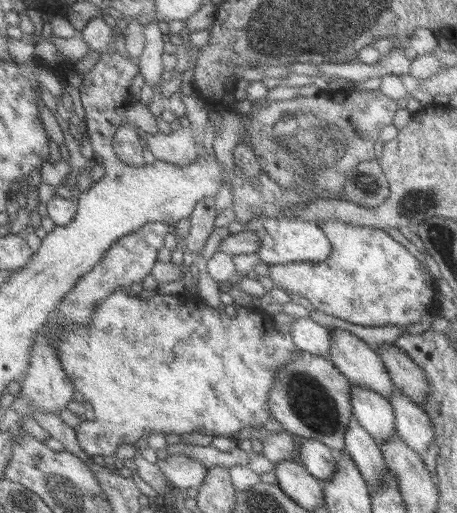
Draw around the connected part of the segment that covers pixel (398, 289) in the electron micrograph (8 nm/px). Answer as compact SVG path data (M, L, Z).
M322 220L316 226L322 229L330 243L330 255L320 262L294 262L264 267L262 271L269 275L274 287L306 299L318 312L364 327L409 327L417 325L428 314L428 306L432 305L437 292L435 279L416 257L384 230L348 225L338 220Z

